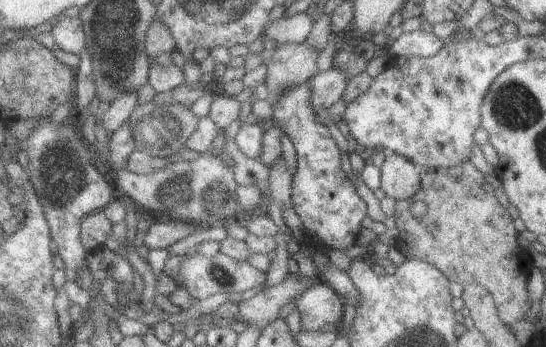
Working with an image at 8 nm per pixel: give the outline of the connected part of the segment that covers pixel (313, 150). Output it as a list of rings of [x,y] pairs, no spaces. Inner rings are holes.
[[[308,82],[286,88],[272,108],[272,122],[276,124],[296,150],[296,168],[291,176],[290,207],[302,222],[303,239],[293,246],[307,245],[317,250],[341,250],[354,245],[360,222],[365,217],[365,203],[340,166],[340,150],[326,126],[314,121],[310,107]]]

